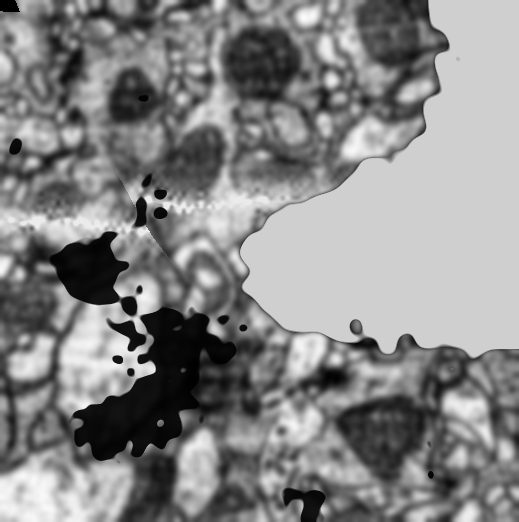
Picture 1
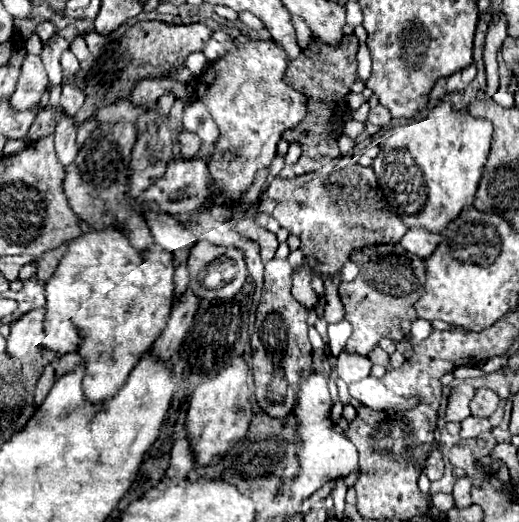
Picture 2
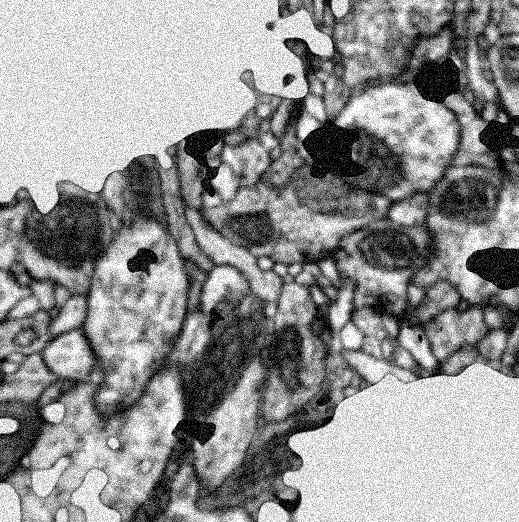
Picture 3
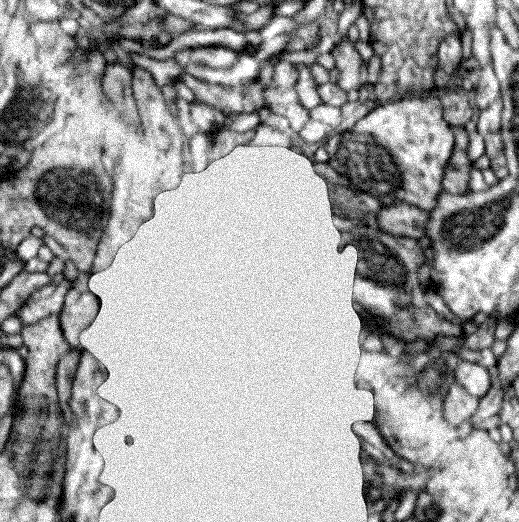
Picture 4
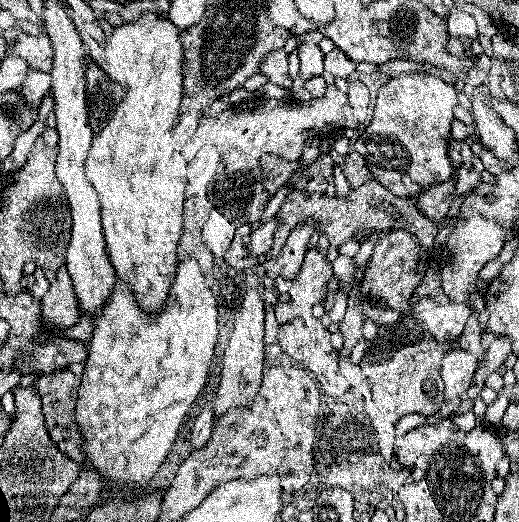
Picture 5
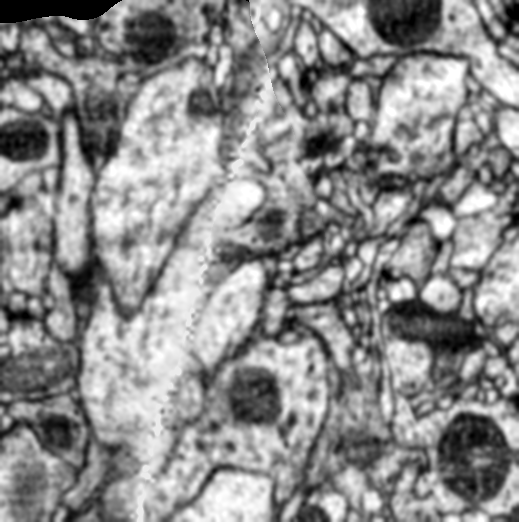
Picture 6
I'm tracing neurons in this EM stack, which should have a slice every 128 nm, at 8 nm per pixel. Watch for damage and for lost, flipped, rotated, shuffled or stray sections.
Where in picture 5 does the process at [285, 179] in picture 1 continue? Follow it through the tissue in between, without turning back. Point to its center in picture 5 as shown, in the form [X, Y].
[373, 206]

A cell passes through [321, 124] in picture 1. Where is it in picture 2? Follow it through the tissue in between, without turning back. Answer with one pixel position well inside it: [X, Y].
[353, 129]

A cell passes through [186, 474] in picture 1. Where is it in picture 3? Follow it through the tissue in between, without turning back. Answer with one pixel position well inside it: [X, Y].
[222, 443]

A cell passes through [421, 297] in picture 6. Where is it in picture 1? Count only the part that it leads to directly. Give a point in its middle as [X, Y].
[467, 402]

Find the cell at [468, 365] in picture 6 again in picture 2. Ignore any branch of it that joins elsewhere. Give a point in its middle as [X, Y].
[458, 411]

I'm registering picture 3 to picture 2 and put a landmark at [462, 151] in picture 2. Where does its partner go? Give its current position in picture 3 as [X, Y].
[425, 127]

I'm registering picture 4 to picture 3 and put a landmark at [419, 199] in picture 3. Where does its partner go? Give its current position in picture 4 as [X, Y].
[403, 214]

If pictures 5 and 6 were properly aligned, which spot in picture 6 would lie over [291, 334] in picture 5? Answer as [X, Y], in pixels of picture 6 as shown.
[296, 307]

